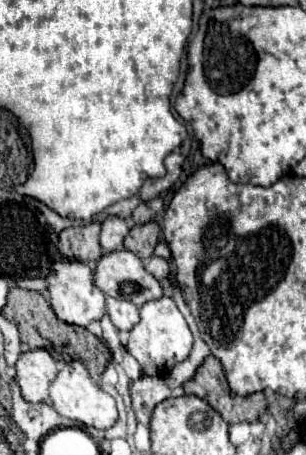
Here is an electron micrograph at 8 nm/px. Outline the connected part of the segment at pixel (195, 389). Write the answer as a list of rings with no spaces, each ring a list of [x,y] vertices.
[[[212,355],[202,363],[202,367],[196,371],[196,375],[184,385],[184,391],[186,391],[186,395],[200,397],[208,405],[212,405],[212,409],[216,409],[228,423],[254,419],[256,411],[260,413],[260,409],[266,407],[264,395],[258,393],[256,403],[252,403],[252,413],[248,409],[238,409],[236,399],[228,389],[222,363]]]

